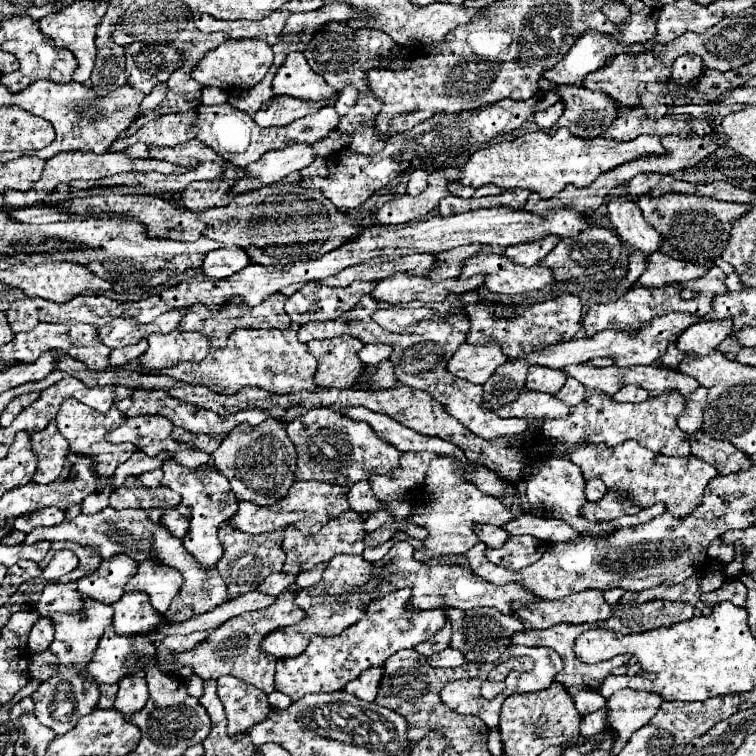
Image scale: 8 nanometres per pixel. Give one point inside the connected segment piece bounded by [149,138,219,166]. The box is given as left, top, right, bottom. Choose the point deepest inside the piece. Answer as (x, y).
(189, 153)

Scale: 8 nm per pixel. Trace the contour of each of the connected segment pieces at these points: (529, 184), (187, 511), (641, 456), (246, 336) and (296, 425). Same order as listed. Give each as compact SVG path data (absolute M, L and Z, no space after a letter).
M567 128L557 130L553 136L549 136L545 130L535 130L473 152L459 172L465 186L479 188L485 184L497 184L501 188L527 188L541 194L543 198L551 198L563 190L565 184L587 186L599 174L643 154L663 154L663 146L657 136L639 136L629 142L617 142L601 136L583 140L579 136L571 136Z
M167 458L161 470L163 470L163 486L171 488L173 492L179 492L183 498L177 510L189 518L189 532L183 538L183 546L201 564L201 568L207 568L207 570L215 568L215 564L219 562L219 556L223 554L221 542L217 540L217 530L225 520L229 520L237 512L237 498L231 492L229 480L211 462L199 468L187 468L187 466L181 466L177 460Z
M625 440L625 444L619 444L615 448L605 444L587 444L577 448L567 458L573 460L583 470L585 480L601 476L601 480L609 490L627 492L629 498L641 508L663 502L667 510L677 518L687 516L701 504L705 486L709 484L711 478L717 476L715 468L711 468L711 464L699 460L697 456L685 456L685 458L671 458L659 454L655 456L651 450L639 446L635 440Z
M241 328L227 336L225 348L209 352L201 362L175 364L175 368L165 368L161 374L189 384L201 384L221 394L235 394L237 390L241 390L241 386L257 386L275 394L291 394L301 390L317 392L317 386L313 382L315 370L317 360L307 352L307 344L297 340L295 330Z
M313 408L311 412L287 424L287 436L297 448L295 480L319 480L339 486L349 486L369 478L369 472L385 474L399 466L401 452L381 440L365 422L355 422L329 408Z

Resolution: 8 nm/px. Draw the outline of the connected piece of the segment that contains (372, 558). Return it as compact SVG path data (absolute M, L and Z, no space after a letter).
M385 542L383 546L377 546L377 548L365 548L363 558L375 564L375 562L377 562L377 558L383 558L383 554L387 554L387 552L389 552L389 542Z

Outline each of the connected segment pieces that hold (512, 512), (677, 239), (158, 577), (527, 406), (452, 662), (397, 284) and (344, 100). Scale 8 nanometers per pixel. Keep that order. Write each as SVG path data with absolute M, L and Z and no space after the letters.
M437 456L431 460L421 498L415 502L415 512L413 512L413 522L427 528L429 536L427 540L423 540L423 550L415 552L415 560L427 562L431 558L465 554L479 542L473 530L475 524L503 526L523 514L517 492L515 492L515 504L507 508L503 500L499 500L499 496L487 496L465 478L469 466L479 466L479 464L477 462L463 464L459 460L451 460L451 456Z
M679 192L663 194L657 198L639 196L637 200L647 224L651 224L663 236L659 252L663 252L665 256L675 256L675 260L695 260L699 264L705 264L707 260L711 260L713 264L717 258L721 258L729 242L729 228L735 224L735 220L739 220L739 216L745 216L747 210L751 210L747 208L747 204L729 204L705 196L687 196Z
M151 558L139 562L137 574L125 584L125 592L147 592L151 598L153 608L163 614L169 604L175 600L179 594L183 576L171 568L171 566L161 566L159 562L153 562Z
M527 388L523 392L519 392L519 400L513 400L511 404L503 404L503 408L497 408L495 414L499 418L565 418L571 412L571 408L567 404L563 404L561 400L553 398L551 394L543 394L543 392L527 392Z
M445 648L443 652L437 652L429 658L431 666L441 666L441 668L455 668L455 666L463 666L467 662L467 658L463 656L463 652L455 650L455 648Z
M395 274L391 278L385 278L385 280L379 280L377 288L371 292L371 296L375 296L377 300L385 300L385 302L411 302L411 300L421 300L421 302L443 302L449 294L467 294L467 292L473 292L477 290L483 280L487 276L471 276L467 280L463 278L449 278L449 280L431 280L427 276L411 276L411 274Z
M347 86L347 88L343 88L343 90L339 92L337 102L335 102L335 110L337 110L337 114L339 114L339 116L347 114L347 110L355 104L355 100L357 100L357 88L355 88L355 86Z

